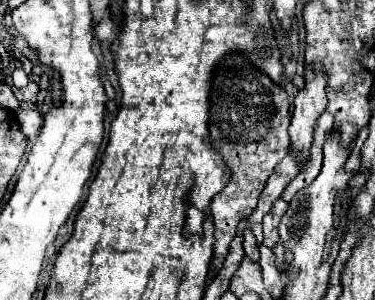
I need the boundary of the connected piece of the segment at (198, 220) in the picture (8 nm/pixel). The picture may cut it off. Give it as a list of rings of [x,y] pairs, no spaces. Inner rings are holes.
[[[195,206],[187,208],[187,222],[185,222],[185,234],[201,234],[205,214],[199,212]]]

